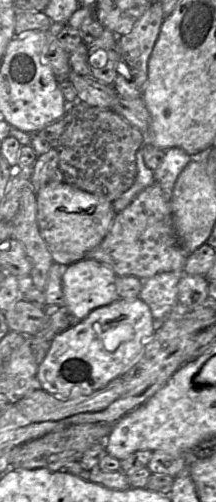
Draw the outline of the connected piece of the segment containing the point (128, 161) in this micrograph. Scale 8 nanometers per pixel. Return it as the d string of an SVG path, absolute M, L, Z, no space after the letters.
M78 101L78 103L75 104L73 107L67 108L67 126L62 135L57 140L56 148L51 147L51 149L48 152L37 157L33 165L33 172L31 175L31 186L35 192L41 189L44 185L48 183L48 178L50 174L54 171L54 169L58 167L62 172L64 181L66 183L76 188L79 188L83 191L92 193L94 195L105 197L107 200L113 203L114 200L118 199L124 192L126 192L134 184L137 176L136 152L140 148L142 148L144 144L145 144L145 134L143 134L137 128L133 127L128 122L126 122L120 115L115 113L112 109L93 107L84 102Z

